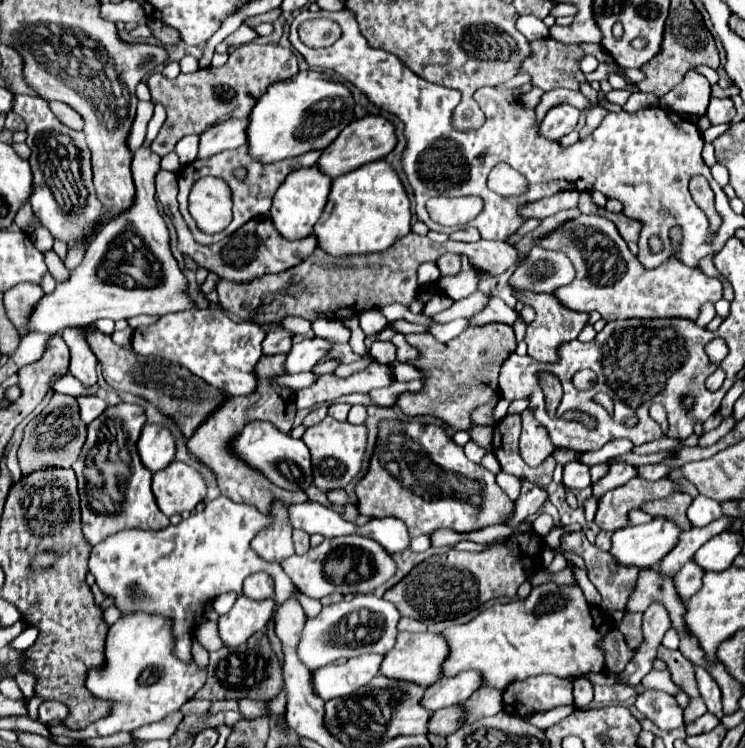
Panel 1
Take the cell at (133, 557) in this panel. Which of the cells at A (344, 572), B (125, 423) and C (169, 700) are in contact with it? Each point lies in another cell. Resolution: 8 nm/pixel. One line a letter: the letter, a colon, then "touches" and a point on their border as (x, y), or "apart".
A: touches (288, 576)
B: touches (131, 528)
C: touches (171, 628)

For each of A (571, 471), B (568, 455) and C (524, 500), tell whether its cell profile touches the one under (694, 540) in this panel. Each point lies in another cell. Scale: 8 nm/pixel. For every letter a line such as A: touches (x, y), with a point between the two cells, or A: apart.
A: apart
B: apart
C: apart

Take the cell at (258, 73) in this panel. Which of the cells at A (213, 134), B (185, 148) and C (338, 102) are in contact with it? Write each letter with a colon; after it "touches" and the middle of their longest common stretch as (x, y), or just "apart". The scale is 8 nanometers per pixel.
A: touches (222, 122)
B: touches (183, 137)
C: touches (268, 87)

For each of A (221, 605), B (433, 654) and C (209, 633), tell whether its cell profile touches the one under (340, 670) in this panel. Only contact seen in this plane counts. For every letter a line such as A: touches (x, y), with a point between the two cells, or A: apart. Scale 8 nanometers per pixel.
A: apart
B: touches (381, 663)
C: apart

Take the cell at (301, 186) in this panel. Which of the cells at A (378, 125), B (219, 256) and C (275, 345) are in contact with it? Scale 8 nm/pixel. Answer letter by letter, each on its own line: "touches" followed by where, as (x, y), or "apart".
A: touches (323, 171)
B: touches (282, 235)
C: apart

